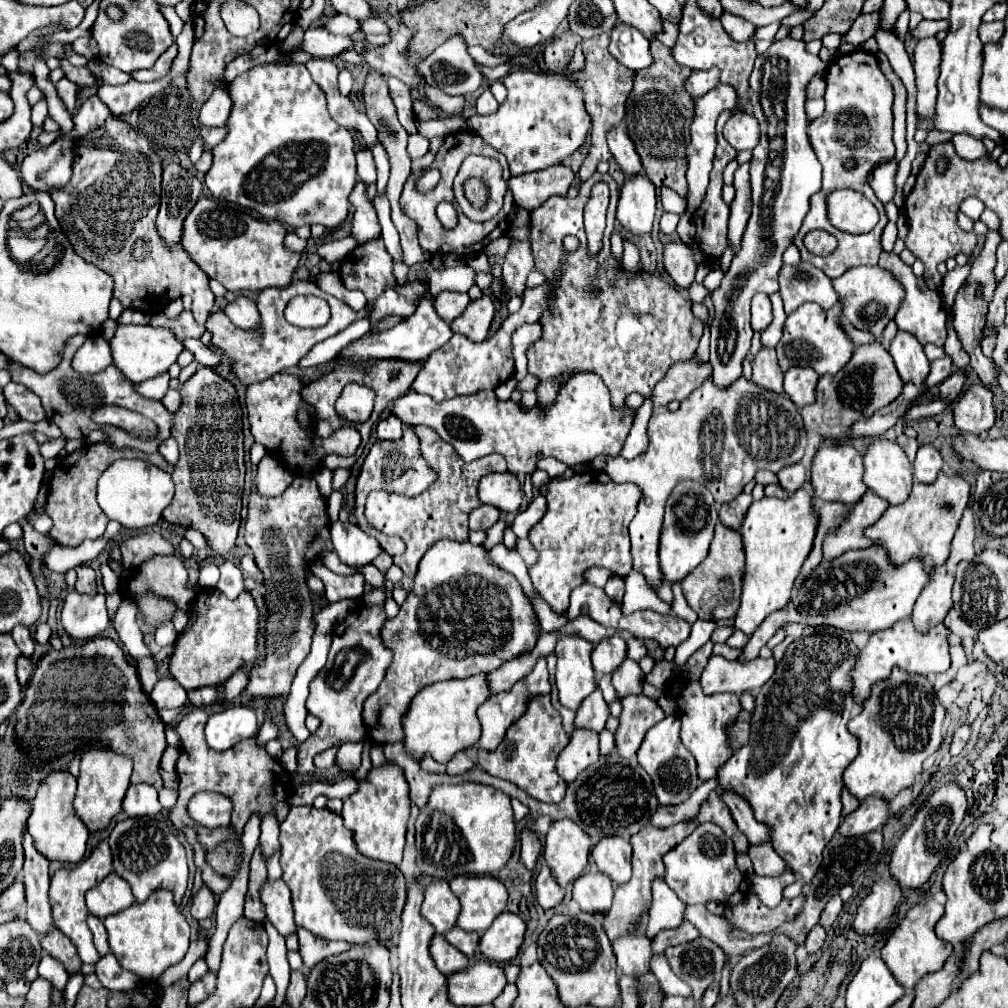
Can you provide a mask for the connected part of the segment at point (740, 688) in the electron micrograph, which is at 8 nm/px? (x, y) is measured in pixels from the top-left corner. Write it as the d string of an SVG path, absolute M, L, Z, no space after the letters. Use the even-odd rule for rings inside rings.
M712 656L708 660L708 666L704 668L700 686L702 686L704 694L716 694L716 692L742 694L746 690L760 688L764 682L768 682L768 678L772 674L768 674L766 670L770 670L770 666L776 668L774 658L768 658L764 662L762 662L762 658L756 658L756 664L754 664L754 660L742 664L738 660L730 662L722 656ZM754 666L756 666L756 670L760 670L756 674L758 680L754 680Z

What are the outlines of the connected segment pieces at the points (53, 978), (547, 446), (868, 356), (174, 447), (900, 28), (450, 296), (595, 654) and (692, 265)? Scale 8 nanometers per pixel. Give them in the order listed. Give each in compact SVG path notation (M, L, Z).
M48 954L42 956L40 960L40 966L38 966L38 974L46 980L50 980L58 990L64 990L66 986L66 980L68 980L68 972L64 968L64 964Z
M580 372L564 382L556 394L556 400L548 406L548 410L544 410L544 414L540 414L538 406L530 412L522 412L520 402L504 402L494 394L494 390L456 396L440 404L428 398L428 394L408 392L394 400L392 408L392 414L396 414L404 424L424 424L436 430L438 436L452 444L466 462L492 452L502 454L508 462L508 472L512 474L532 474L536 470L536 462L548 456L554 456L566 466L590 462L600 454L618 456L636 412L638 410L626 406L624 410L616 410L602 378L592 372Z
M882 344L860 346L844 370L840 370L836 376L822 376L818 380L816 402L800 410L804 428L820 434L822 438L842 438L856 420L868 418L878 408L896 400L902 388L904 382L898 376L892 356L882 348Z
M170 436L170 438L166 438L164 442L160 442L158 450L160 450L160 454L162 454L162 456L166 456L166 460L168 460L168 462L176 464L176 460L178 460L178 444L176 444L176 440L174 440L172 436Z
M904 10L904 14L898 16L898 22L896 22L896 26L894 26L894 34L896 34L896 38L902 40L902 42L904 42L904 38L908 36L908 16L910 16L910 12Z
M424 292L424 294L420 294L420 298L432 298L432 304L436 306L436 312L448 324L454 318L458 318L466 310L466 306L470 302L468 294L460 294L460 292L440 292L436 296L432 296L430 292Z
M618 634L602 640L592 650L592 664L596 674L612 674L626 658L626 640Z
M668 242L664 244L664 270L680 288L688 288L694 280L696 266L702 262L702 256L696 256L692 248L682 242Z

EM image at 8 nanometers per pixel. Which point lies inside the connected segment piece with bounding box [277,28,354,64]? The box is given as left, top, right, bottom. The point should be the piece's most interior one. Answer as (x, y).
(318, 42)

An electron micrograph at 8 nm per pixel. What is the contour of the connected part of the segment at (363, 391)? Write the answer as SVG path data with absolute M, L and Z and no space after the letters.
M350 384L342 390L342 396L336 402L336 410L342 418L350 422L364 422L374 406L374 392L360 384Z

